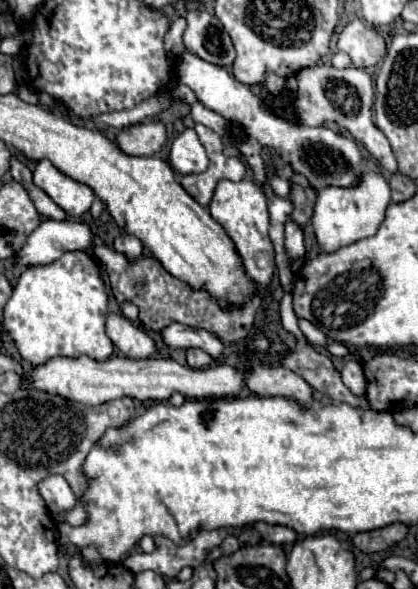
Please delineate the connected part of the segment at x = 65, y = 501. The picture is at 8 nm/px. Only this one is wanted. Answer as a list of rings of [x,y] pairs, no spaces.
[[[47,476],[39,484],[39,494],[45,500],[45,506],[49,512],[61,512],[61,510],[71,510],[77,504],[77,498],[69,484],[65,482],[63,476]]]

